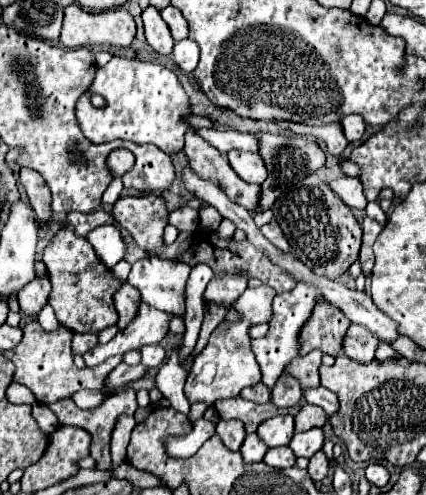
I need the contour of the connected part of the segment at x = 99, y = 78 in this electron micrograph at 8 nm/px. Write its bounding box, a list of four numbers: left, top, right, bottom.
[76,57,192,155]

